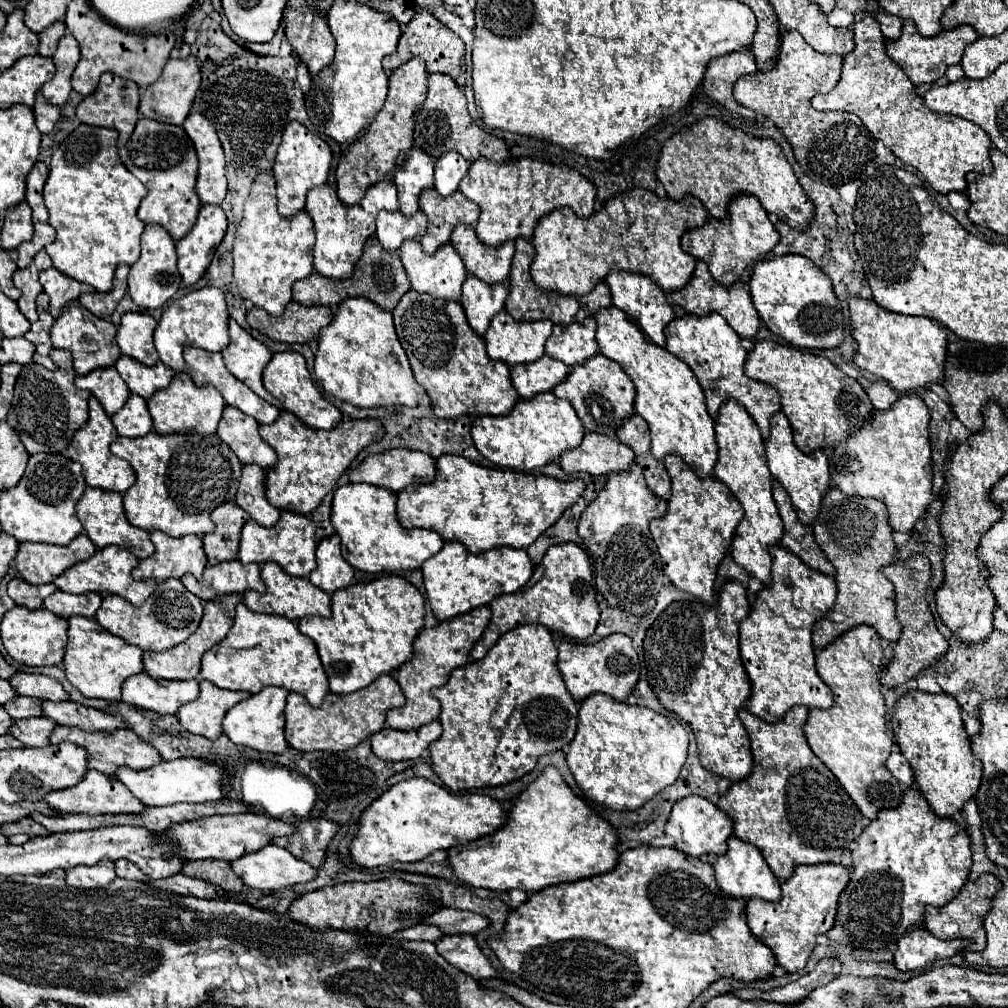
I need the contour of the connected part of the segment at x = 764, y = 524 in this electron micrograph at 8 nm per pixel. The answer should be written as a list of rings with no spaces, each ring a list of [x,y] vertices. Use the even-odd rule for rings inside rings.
[[[724,401],[722,407],[718,409],[714,431],[716,431],[716,443],[718,443],[718,461],[714,465],[714,477],[728,485],[728,489],[744,509],[744,517],[738,523],[732,539],[732,557],[748,573],[752,573],[764,585],[768,585],[770,567],[772,567],[768,547],[780,543],[782,519],[772,499],[772,475],[766,465],[764,441],[762,441],[760,429],[756,427],[754,419],[738,401]]]

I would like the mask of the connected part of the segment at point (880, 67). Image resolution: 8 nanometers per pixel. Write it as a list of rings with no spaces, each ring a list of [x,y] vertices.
[[[858,11],[854,19],[856,47],[844,57],[842,77],[826,95],[816,95],[812,107],[820,111],[850,111],[856,113],[866,129],[880,139],[898,159],[912,165],[938,193],[964,191],[966,173],[992,173],[990,137],[968,119],[934,113],[916,93],[908,75],[886,55],[880,23],[868,13]]]

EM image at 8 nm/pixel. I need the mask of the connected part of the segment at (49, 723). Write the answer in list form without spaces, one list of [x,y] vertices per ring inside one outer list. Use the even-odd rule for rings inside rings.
[[[36,717],[36,719],[22,719],[12,725],[10,735],[20,739],[26,747],[46,747],[50,745],[50,735],[56,729],[56,721],[48,717]]]

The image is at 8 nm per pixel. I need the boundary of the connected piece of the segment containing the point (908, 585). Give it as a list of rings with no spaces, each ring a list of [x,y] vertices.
[[[912,553],[906,561],[896,561],[888,567],[882,567],[884,575],[894,583],[894,593],[896,593],[896,617],[902,625],[900,639],[894,643],[894,659],[882,671],[880,681],[886,687],[898,687],[906,683],[908,679],[916,677],[920,671],[928,669],[946,649],[948,641],[940,635],[936,629],[934,617],[930,613],[928,601],[926,601],[926,591],[930,585],[930,561],[922,553]]]

